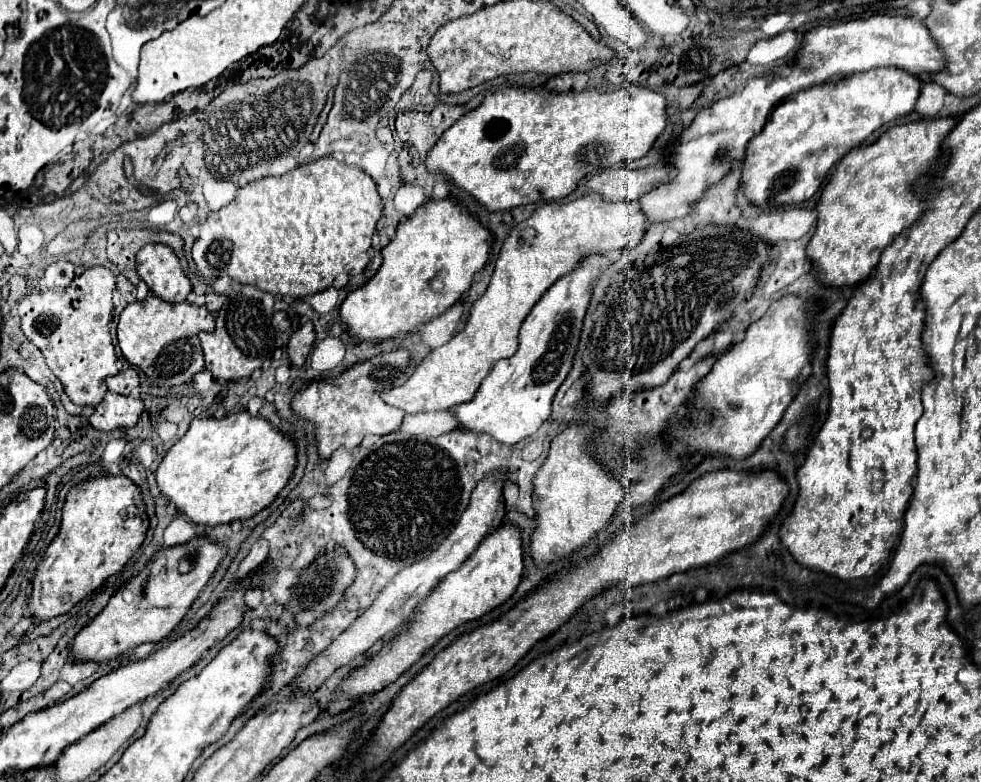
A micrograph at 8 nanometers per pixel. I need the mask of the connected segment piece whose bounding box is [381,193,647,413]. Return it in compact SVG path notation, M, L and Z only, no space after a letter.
M589 193L589 195L569 201L569 203L547 203L543 207L539 207L527 221L515 225L511 235L503 243L503 249L495 263L495 271L489 281L489 287L487 287L485 295L481 299L477 299L475 305L471 307L471 315L469 315L465 329L459 331L455 337L451 337L451 341L447 341L443 347L433 349L419 363L419 367L409 377L409 381L405 381L401 387L381 393L381 399L397 409L403 409L405 413L451 409L455 405L471 401L475 391L479 389L481 381L491 371L491 367L499 359L511 357L517 351L519 329L521 329L525 317L531 313L533 305L547 293L547 289L557 279L571 273L577 267L577 263L581 263L591 253L609 253L609 251L637 247L645 235L645 221L647 221L645 213L641 211L641 205L637 201L607 203L597 193Z

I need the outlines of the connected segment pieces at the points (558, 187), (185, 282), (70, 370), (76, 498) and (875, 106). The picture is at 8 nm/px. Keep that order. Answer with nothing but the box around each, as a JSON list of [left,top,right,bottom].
[[427,85,667,211],[137,243,191,301],[19,259,117,405],[29,475,149,621],[741,67,921,207]]

